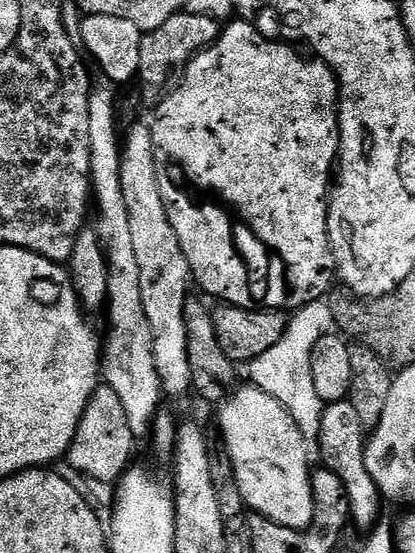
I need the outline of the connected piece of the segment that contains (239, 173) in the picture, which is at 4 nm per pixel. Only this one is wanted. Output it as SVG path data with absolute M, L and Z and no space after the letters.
M227 22L223 26L216 42L186 66L177 87L159 102L162 104L158 107L158 116L152 122L150 132L156 145L160 193L164 197L172 229L176 229L176 237L180 237L180 249L184 249L184 257L188 257L190 273L197 286L199 283L212 298L218 299L214 301L221 301L232 307L243 307L249 311L265 309L293 313L299 307L319 302L325 296L322 294L336 283L334 248L330 245L326 209L328 192L332 187L332 172L338 158L338 80L334 78L333 71L317 58L302 60L292 48L265 39L253 27L253 22L234 22Z

